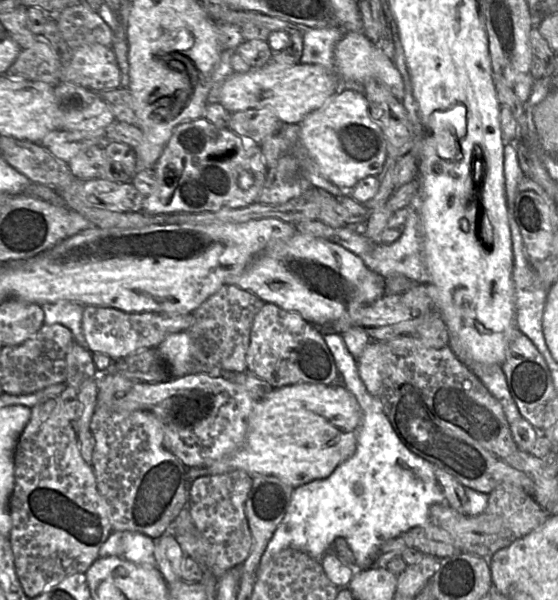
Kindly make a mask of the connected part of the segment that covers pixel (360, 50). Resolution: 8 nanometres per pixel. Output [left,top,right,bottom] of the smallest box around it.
[334,33,404,101]

